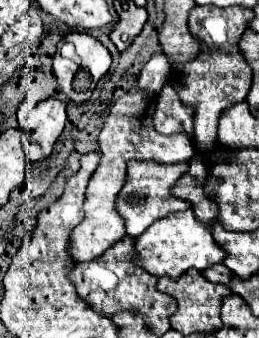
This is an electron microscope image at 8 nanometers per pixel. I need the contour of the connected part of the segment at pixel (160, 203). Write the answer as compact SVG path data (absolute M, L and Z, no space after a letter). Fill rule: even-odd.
M130 160L128 162L128 178L116 200L116 208L120 216L126 220L126 234L140 236L158 218L170 212L192 208L188 200L176 200L176 196L172 196L172 188L176 186L176 180L180 180L180 176L184 176L186 170L188 170L188 162L180 162L180 164L154 164L154 160L150 162Z

